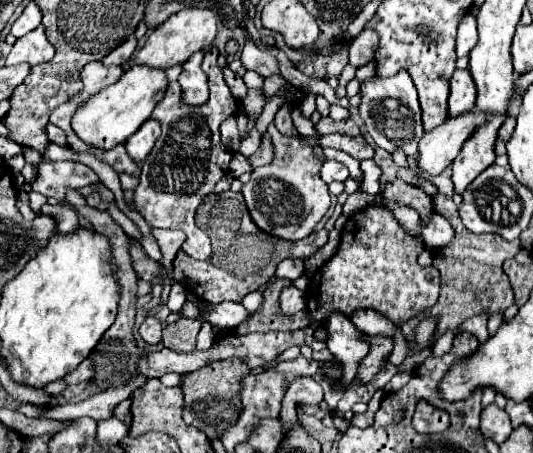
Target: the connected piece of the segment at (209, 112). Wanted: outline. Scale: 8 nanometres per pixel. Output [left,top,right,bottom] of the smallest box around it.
[129,60,239,260]

